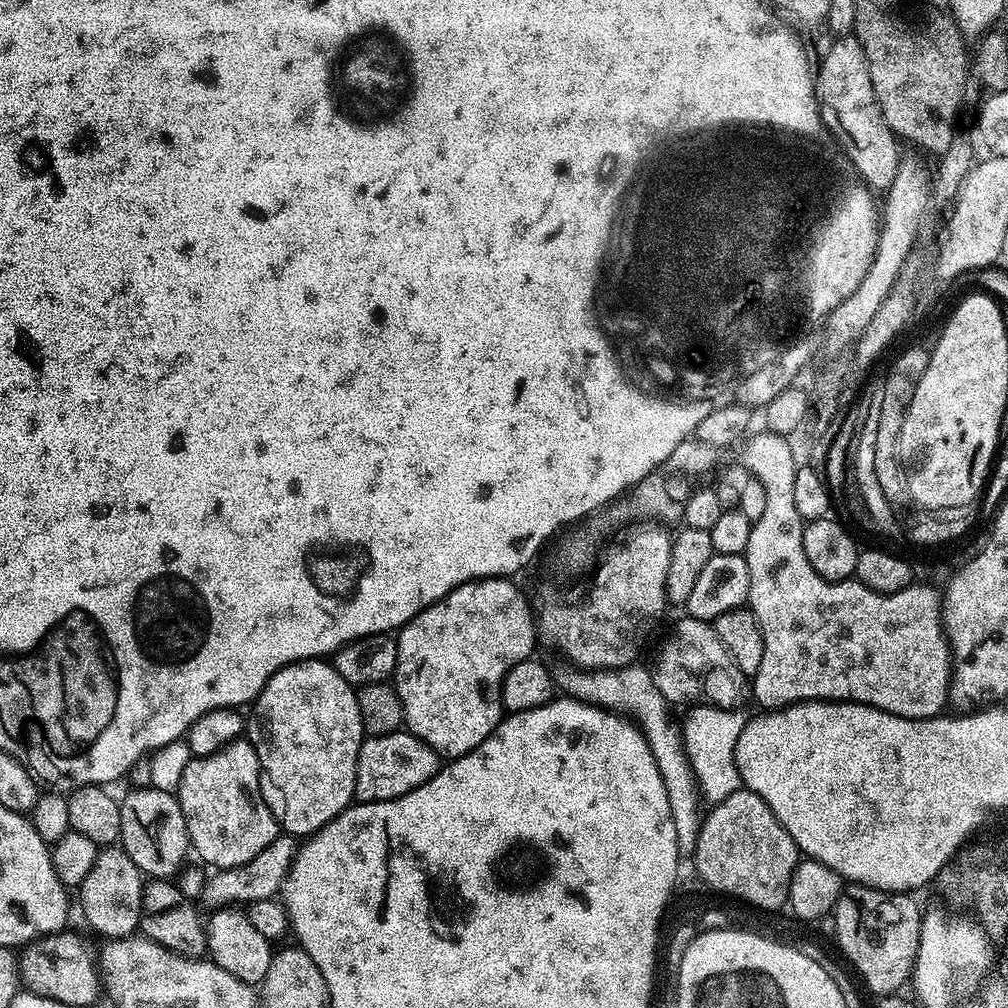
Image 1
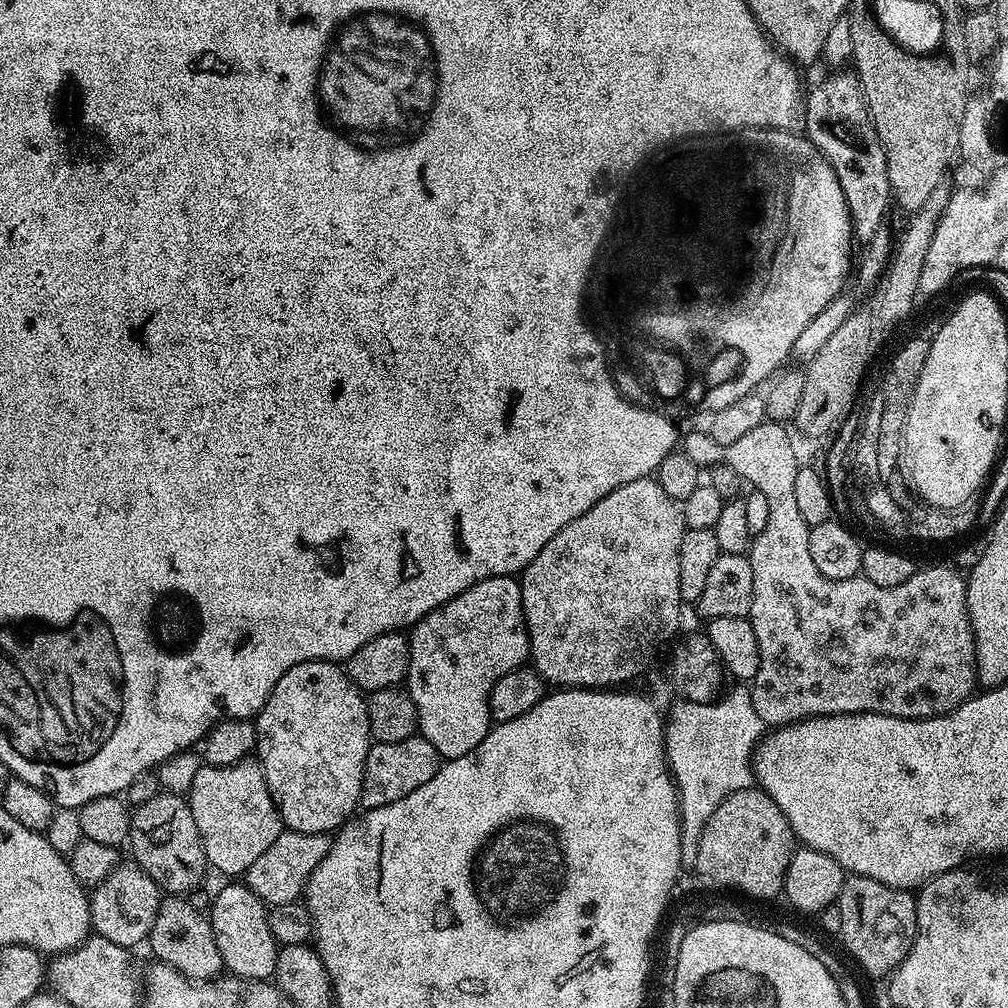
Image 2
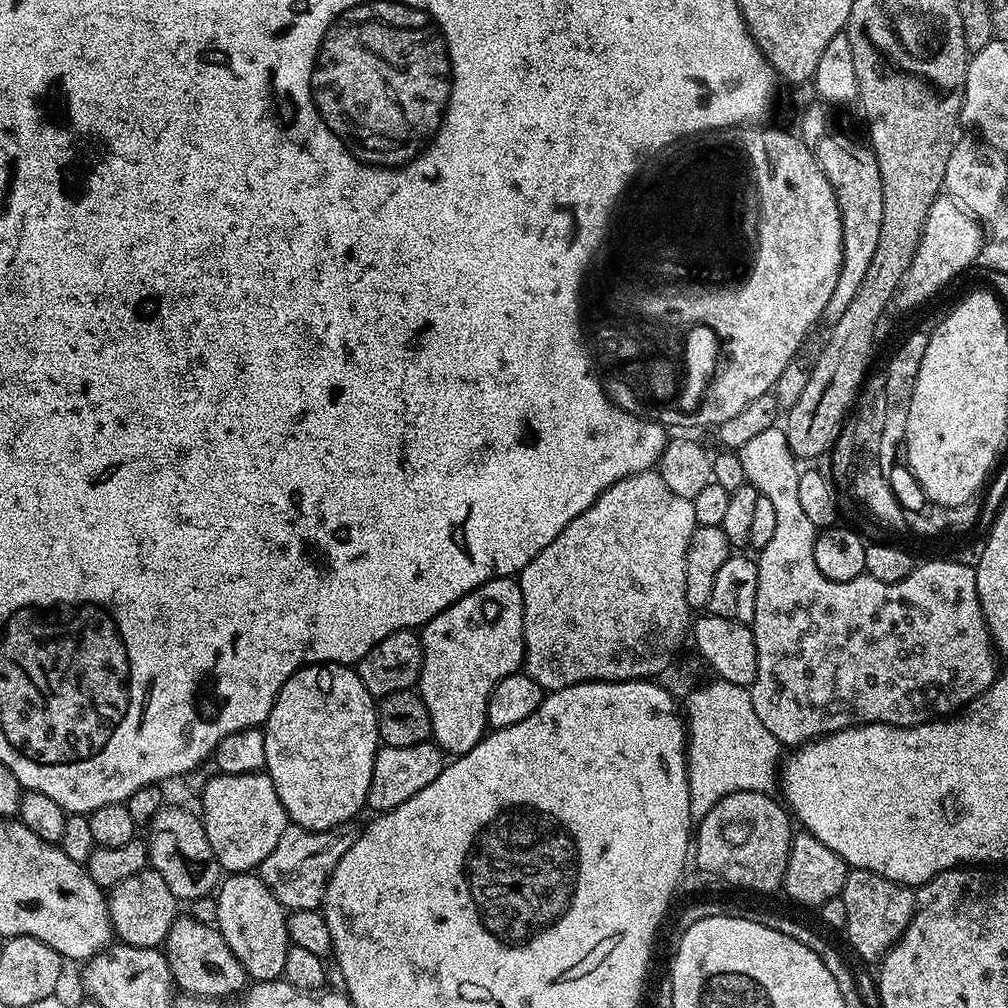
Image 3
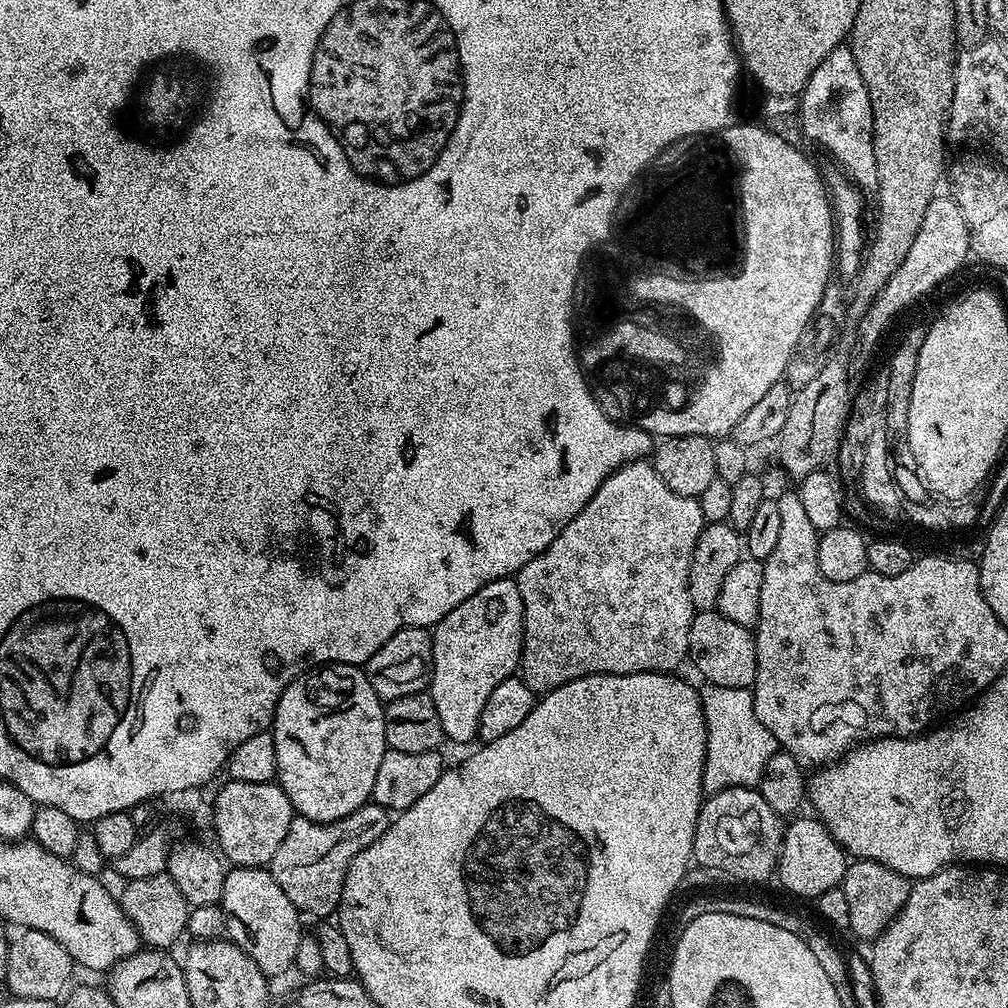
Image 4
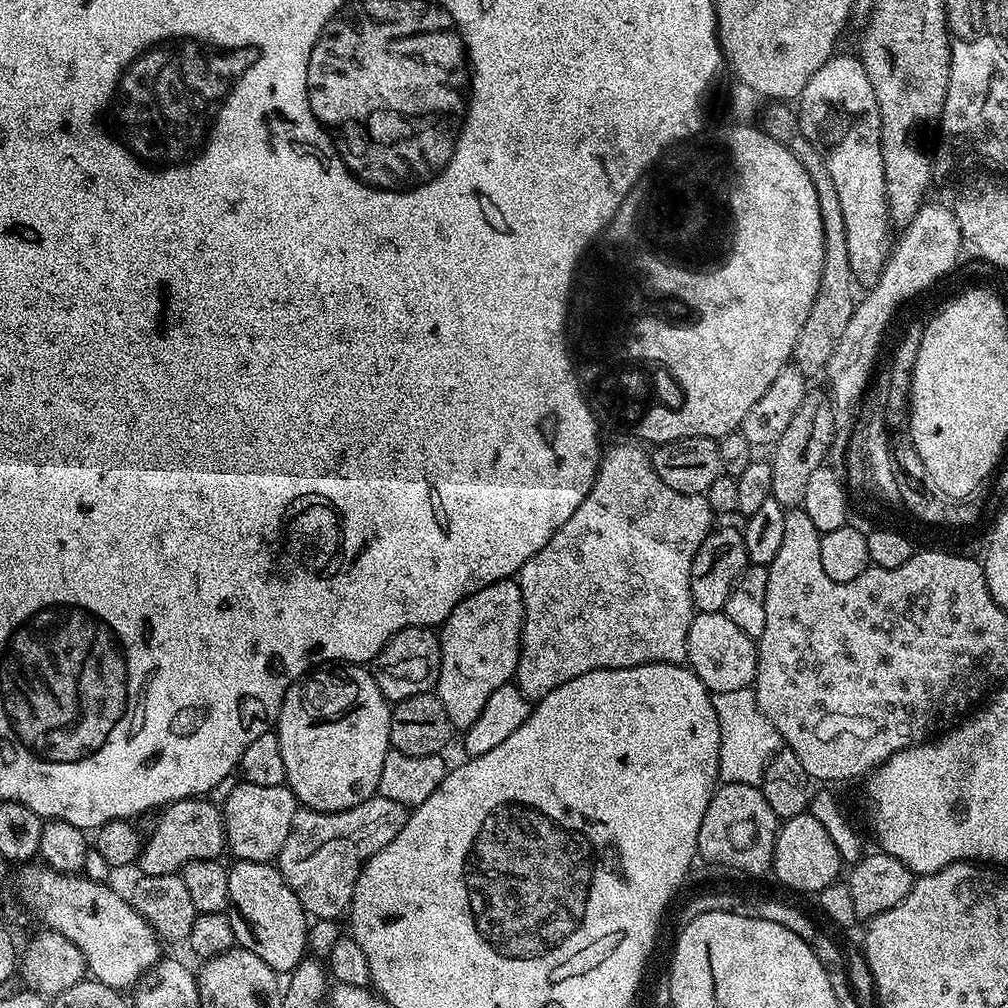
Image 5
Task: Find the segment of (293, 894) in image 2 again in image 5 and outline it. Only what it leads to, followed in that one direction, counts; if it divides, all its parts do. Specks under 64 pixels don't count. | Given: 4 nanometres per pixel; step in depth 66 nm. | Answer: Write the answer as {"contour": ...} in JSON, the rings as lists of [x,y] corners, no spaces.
{"contour":[[[379,794],[371,796],[369,800],[350,810],[341,812],[315,812],[312,808],[297,807],[290,834],[286,842],[282,842],[278,867],[290,890],[298,894],[298,902],[302,902],[309,917],[339,921],[347,913],[348,905],[352,903],[354,886],[358,882],[360,871],[364,869],[364,863],[374,854],[378,854],[378,850],[385,848],[400,833],[409,815],[409,809],[403,808],[398,802],[390,802],[390,798]]]}

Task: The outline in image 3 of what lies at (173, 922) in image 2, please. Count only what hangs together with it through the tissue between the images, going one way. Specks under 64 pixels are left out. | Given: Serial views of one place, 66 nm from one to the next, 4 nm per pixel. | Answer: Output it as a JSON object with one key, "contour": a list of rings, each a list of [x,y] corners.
{"contour":[[[191,914],[177,915],[176,921],[166,934],[162,951],[168,959],[175,987],[181,993],[218,1000],[243,993],[249,983],[248,973],[244,971],[242,962],[234,958],[230,946],[226,946],[226,938],[222,938],[220,929],[196,921]]]}

